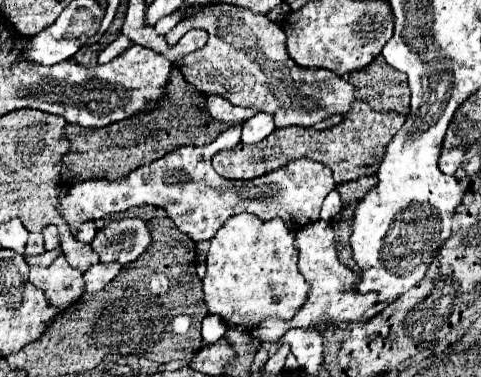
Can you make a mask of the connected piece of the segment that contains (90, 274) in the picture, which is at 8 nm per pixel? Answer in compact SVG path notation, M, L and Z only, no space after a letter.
M97 263L93 265L91 269L87 269L83 273L83 279L85 279L85 291L99 291L103 289L111 279L115 279L115 275L119 273L119 265L103 265L103 263Z

